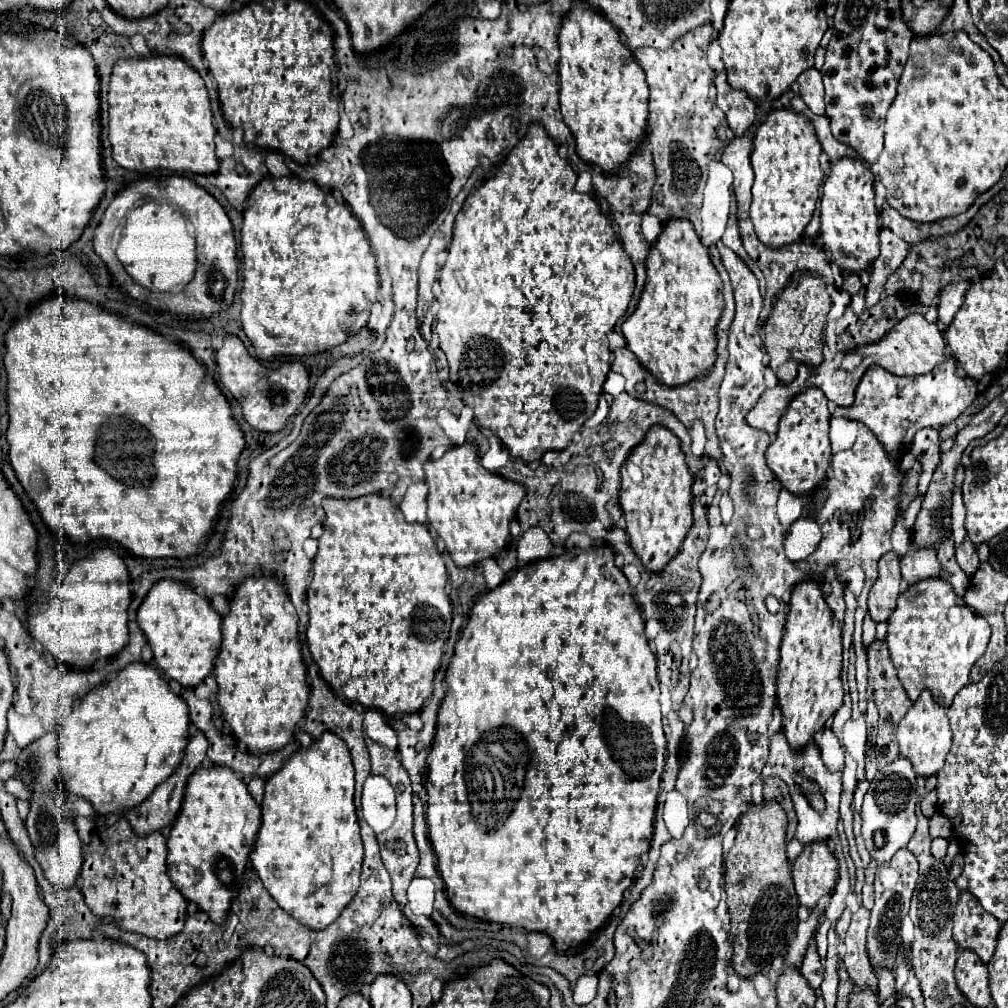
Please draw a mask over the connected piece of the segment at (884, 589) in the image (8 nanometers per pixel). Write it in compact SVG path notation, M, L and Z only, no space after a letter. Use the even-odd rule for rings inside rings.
M894 552L886 554L880 560L878 568L880 568L880 576L874 582L868 596L868 614L876 624L888 620L888 614L892 614L892 608L896 608L896 600L902 586L898 554Z

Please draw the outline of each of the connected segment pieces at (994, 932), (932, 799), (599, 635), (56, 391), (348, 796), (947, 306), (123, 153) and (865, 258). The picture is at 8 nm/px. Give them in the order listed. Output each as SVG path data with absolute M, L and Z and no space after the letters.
M970 892L960 894L960 902L954 910L954 940L962 950L972 950L980 956L984 964L990 962L996 940L1000 932L1000 922L988 916L980 902L970 896Z
M934 790L928 792L928 794L922 798L920 810L922 810L922 814L924 814L926 818L932 818L932 816L938 812L938 808L936 808L936 792L934 792Z
M608 546L588 550L572 548L560 558L538 560L530 566L522 566L512 580L506 580L498 588L478 596L448 666L446 682L450 690L438 712L436 738L426 758L428 767L424 783L428 790L428 838L438 856L438 872L444 880L446 898L456 912L484 922L524 928L526 932L544 932L552 938L558 952L566 952L568 948L588 942L622 902L624 890L634 882L634 872L642 854L650 850L666 752L658 702L660 686L656 676L656 658L642 632L644 622L632 600L628 580L622 570L616 568L614 554Z
M53 295L36 304L26 318L20 318L6 334L4 366L8 372L8 414L10 428L6 438L10 442L10 464L40 510L42 520L52 534L68 537L74 543L88 542L96 538L108 538L122 544L134 556L140 558L194 558L198 556L214 532L214 522L220 512L220 504L228 498L236 480L236 462L244 450L244 434L238 422L232 418L230 404L216 384L206 382L204 366L182 346L166 340L164 336L128 322L122 316L108 314L100 306L84 300L64 300Z
M324 732L308 750L298 750L280 772L266 780L262 802L262 828L250 854L250 862L276 904L300 924L322 930L332 924L356 896L362 868L362 840L354 806L354 766L346 744L332 732Z
M958 282L958 284L948 284L942 288L940 300L938 300L938 318L944 326L948 326L952 322L954 314L960 310L968 286L970 286L970 282Z
M152 56L140 60L118 60L112 70L110 92L110 144L112 158L118 166L132 172L172 170L192 174L216 174L220 160L214 154L216 128L212 126L212 110L208 90L200 74L184 60L174 56Z
M840 158L832 164L822 188L820 226L830 262L834 262L842 272L860 274L862 270L870 268L872 260L876 260L880 248L878 234L882 224L878 222L874 206L874 176L862 160Z

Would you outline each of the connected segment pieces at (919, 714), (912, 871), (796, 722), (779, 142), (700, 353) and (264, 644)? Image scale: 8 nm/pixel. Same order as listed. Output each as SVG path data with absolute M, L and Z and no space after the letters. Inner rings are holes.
M928 690L920 694L920 698L912 704L912 708L906 712L906 716L898 724L898 746L900 746L900 756L912 762L914 772L918 776L934 776L946 762L946 756L952 746L952 732L950 724L946 718L946 710L934 702Z
M906 848L898 850L896 856L892 856L892 860L888 864L878 866L876 880L874 880L876 904L872 908L872 918L870 918L870 926L868 926L868 958L870 958L872 968L888 968L888 970L894 968L896 954L902 944L900 926L902 926L902 918L908 914L916 878L918 878L918 860Z
M800 582L792 590L786 630L776 668L776 704L782 714L782 730L788 744L800 752L814 734L826 728L842 704L842 628L824 602L818 582Z
M772 110L756 130L752 150L752 168L756 178L752 186L750 218L762 244L782 248L796 242L804 234L804 228L816 208L818 188L824 180L818 160L820 152L822 148L814 134L812 122L794 110Z
M670 220L664 224L660 238L652 244L646 260L646 288L636 312L622 324L622 334L638 362L664 386L682 386L696 378L704 378L716 362L716 326L724 312L722 280L710 262L708 250L702 246L694 226L688 220Z
M248 578L234 592L230 612L222 618L222 648L214 672L222 718L250 754L276 752L292 742L296 724L306 716L310 688L300 654L298 614L280 580Z

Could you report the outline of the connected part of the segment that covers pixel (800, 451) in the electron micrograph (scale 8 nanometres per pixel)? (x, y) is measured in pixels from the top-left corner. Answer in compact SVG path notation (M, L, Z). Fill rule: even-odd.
M808 388L806 392L800 392L780 418L776 440L766 450L766 464L788 492L796 496L814 492L826 478L828 456L832 454L828 438L828 422L830 422L828 400L818 388Z

